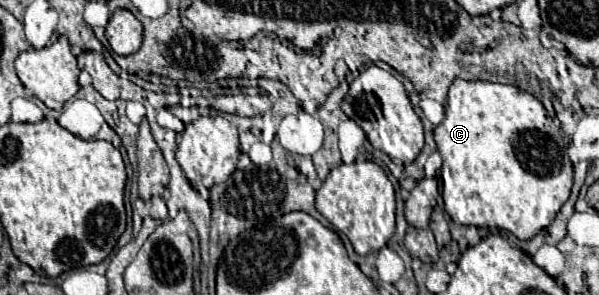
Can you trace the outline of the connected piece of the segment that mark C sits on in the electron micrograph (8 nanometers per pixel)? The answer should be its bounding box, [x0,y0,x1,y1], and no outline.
[435,79,573,241]

